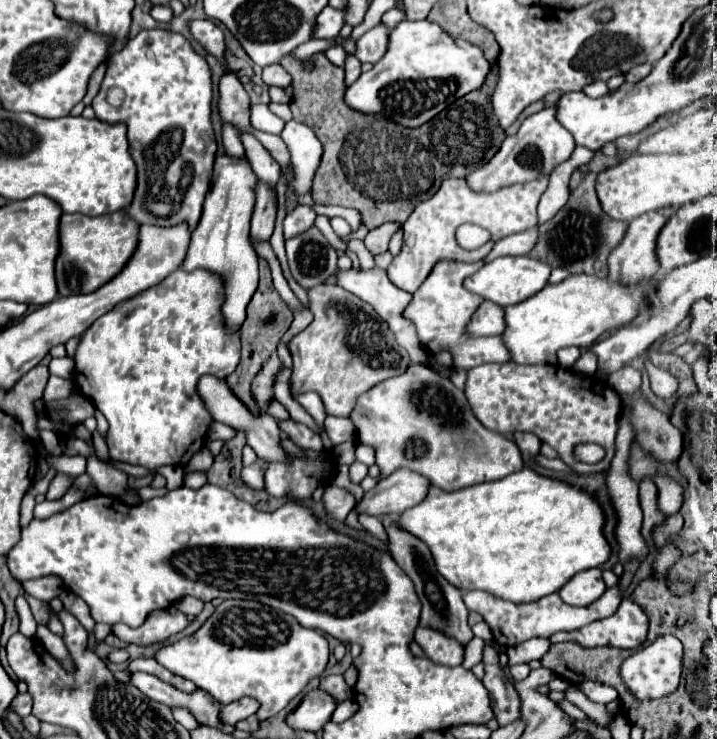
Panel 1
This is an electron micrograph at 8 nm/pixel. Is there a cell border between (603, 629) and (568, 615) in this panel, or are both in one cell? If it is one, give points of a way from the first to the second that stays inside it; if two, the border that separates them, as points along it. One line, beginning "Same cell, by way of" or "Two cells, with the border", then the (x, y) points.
Two cells, with the border (550, 639), (554, 634), (579, 630), (588, 624), (592, 624), (592, 622), (605, 620), (613, 616), (618, 611), (623, 599)

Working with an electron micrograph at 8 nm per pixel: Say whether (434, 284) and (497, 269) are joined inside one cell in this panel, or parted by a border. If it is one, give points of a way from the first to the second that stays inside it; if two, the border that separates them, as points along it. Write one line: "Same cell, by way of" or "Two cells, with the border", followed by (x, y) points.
Two cells, with the border (483, 300), (481, 296), (468, 292), (468, 290), (464, 288), (463, 281), (468, 276), (474, 274), (474, 272), (480, 270), (480, 268), (485, 263)

